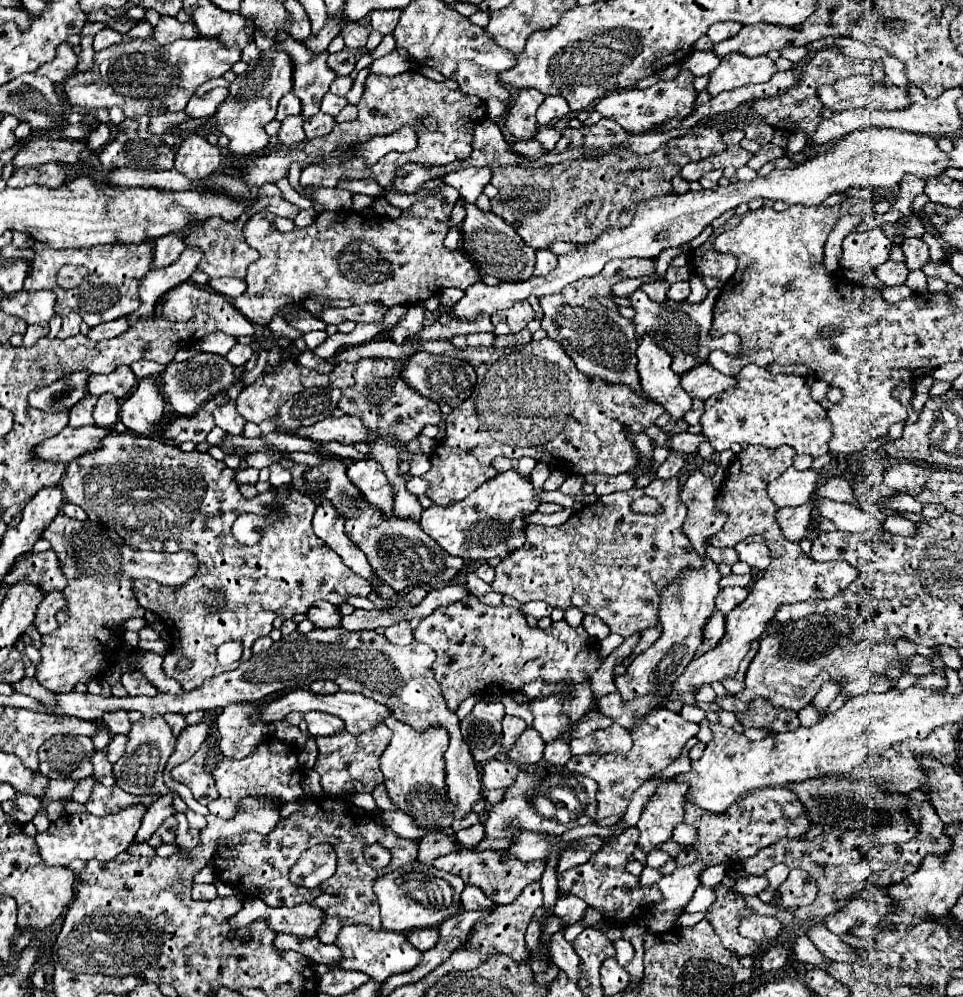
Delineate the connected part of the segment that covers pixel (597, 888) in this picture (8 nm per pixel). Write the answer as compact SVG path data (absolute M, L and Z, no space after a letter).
M629 828L621 834L621 838L617 838L617 842L613 842L613 846L609 846L609 850L599 850L586 863L559 874L558 896L567 893L577 894L588 906L601 908L607 920L613 920L613 924L619 928L623 928L629 922L639 922L645 916L643 912L647 910L647 906L651 902L661 900L661 894L655 884L639 890L639 878L631 876L627 870L623 882L623 868L635 850L635 844L637 844L637 828Z

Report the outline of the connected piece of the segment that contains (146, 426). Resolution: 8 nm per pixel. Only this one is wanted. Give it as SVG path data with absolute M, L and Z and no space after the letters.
M141 378L137 390L121 406L121 422L139 436L151 436L153 426L163 418L165 400L157 394L151 378Z

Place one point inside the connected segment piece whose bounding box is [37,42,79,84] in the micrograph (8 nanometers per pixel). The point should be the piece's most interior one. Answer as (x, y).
(63, 67)

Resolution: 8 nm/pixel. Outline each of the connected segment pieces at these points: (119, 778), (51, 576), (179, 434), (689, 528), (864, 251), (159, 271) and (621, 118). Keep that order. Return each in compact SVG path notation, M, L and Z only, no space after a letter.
M143 718L133 724L133 730L127 734L129 742L125 754L117 764L113 764L113 776L121 790L129 794L167 794L169 788L163 782L163 772L169 756L175 752L177 738L171 734L163 718Z
M53 550L31 554L29 558L21 560L15 566L15 570L11 570L7 574L3 584L13 586L21 580L29 580L29 582L37 584L43 590L43 594L47 594L51 590L63 590L67 586L67 578L61 570L59 558Z
M221 396L205 402L205 406L201 406L201 410L197 410L197 414L193 414L191 418L181 418L181 416L175 416L167 428L165 428L165 434L161 434L163 438L167 438L169 442L173 444L183 444L187 440L199 444L205 440L205 436L213 430L215 422L213 422L213 416L205 416L207 412L211 412L215 406L221 406L225 404L227 398L223 400Z
M695 470L681 488L681 500L689 508L683 532L701 556L705 556L705 538L709 538L709 534L717 534L727 518L715 508L715 496L717 486L699 470Z
M871 228L867 232L851 232L843 240L841 266L849 270L871 270L889 260L889 250L893 242L883 234L881 228Z
M187 248L181 252L181 256L173 264L163 266L163 268L153 268L149 274L145 274L139 286L141 306L137 314L129 316L129 320L135 322L139 316L153 314L153 306L161 298L161 294L165 294L167 290L175 288L181 282L187 282L201 258L203 258L203 252L199 248Z
M681 70L679 76L671 82L657 82L655 86L645 90L633 88L633 90L619 90L619 92L607 94L595 102L595 110L605 118L615 120L629 132L645 132L669 118L685 118L693 112L693 102L697 98L693 80L695 80L693 72Z

